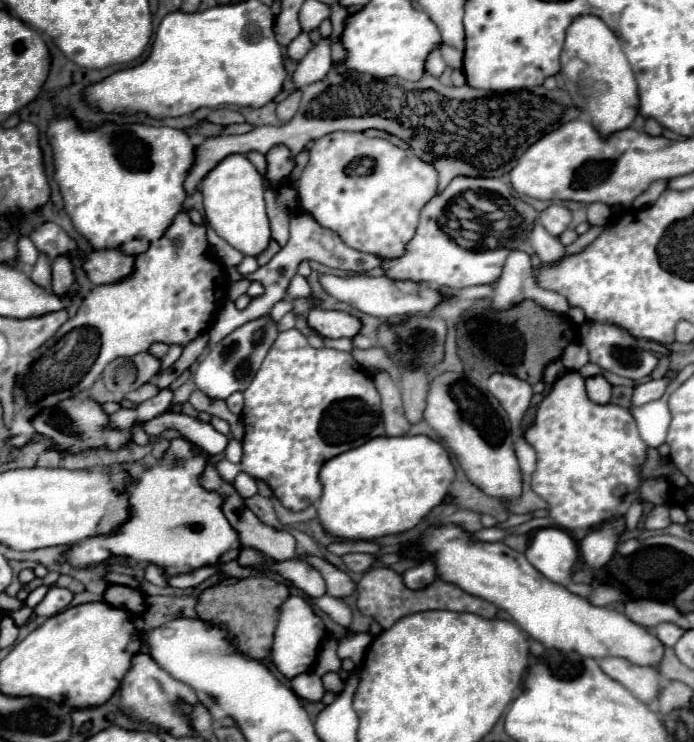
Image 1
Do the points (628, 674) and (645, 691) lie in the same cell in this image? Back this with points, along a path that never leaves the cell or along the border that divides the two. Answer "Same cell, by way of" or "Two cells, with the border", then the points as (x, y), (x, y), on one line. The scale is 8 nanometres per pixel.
Same cell, by way of (637, 683)

